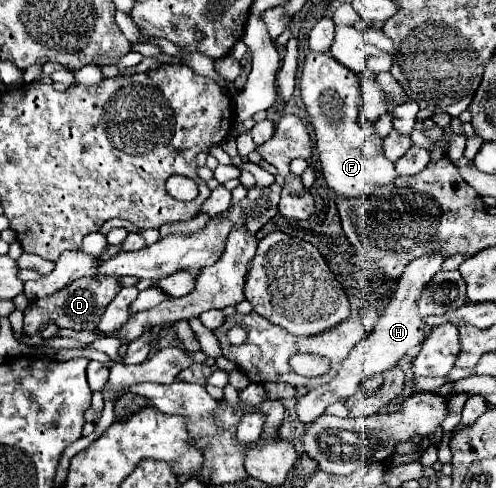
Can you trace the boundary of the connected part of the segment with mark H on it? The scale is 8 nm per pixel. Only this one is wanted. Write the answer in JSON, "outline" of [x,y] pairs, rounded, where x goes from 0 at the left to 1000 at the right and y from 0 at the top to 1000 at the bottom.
{"outline":[[[861,520],[857,529],[841,529],[833,533],[813,566],[804,570],[800,578],[800,594],[796,594],[796,607],[792,615],[784,619],[784,627],[776,631],[772,639],[772,652],[760,660],[752,684],[744,684],[736,697],[728,697],[716,717],[704,725],[704,734],[692,742],[692,754],[688,762],[663,783],[663,787],[651,787],[651,791],[639,791],[631,795],[623,807],[599,816],[599,852],[611,869],[623,869],[631,865],[635,857],[643,857],[655,836],[679,820],[696,820],[704,811],[712,811],[724,795],[724,787],[740,775],[748,775],[752,766],[768,766],[784,754],[792,754],[817,725],[841,717],[841,709],[849,705],[849,693],[853,693],[853,672],[849,672],[849,652],[845,652],[845,639],[841,639],[841,619],[849,615],[849,602],[853,602],[853,590],[865,582],[865,574],[889,553],[889,541],[893,541],[897,529],[889,529],[889,520]]]}

